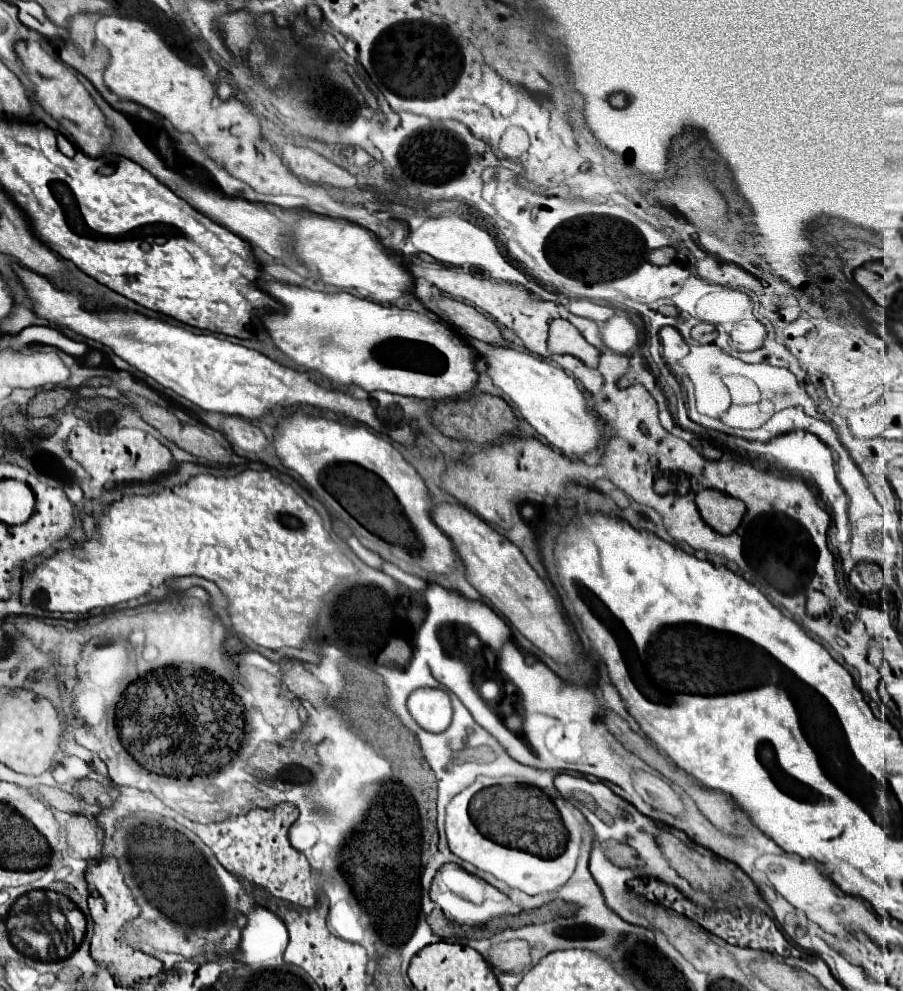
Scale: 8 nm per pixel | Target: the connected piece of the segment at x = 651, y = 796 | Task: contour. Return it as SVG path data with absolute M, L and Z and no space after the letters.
M634 770L632 782L634 782L636 792L652 808L658 808L658 810L664 810L664 812L670 812L670 814L676 814L676 812L682 810L680 798L662 778L658 778L650 772L644 772L644 770Z

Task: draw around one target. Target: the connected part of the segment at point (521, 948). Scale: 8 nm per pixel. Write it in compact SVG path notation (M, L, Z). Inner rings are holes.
M508 940L494 944L488 952L488 964L502 972L520 974L530 966L530 948L524 940Z

